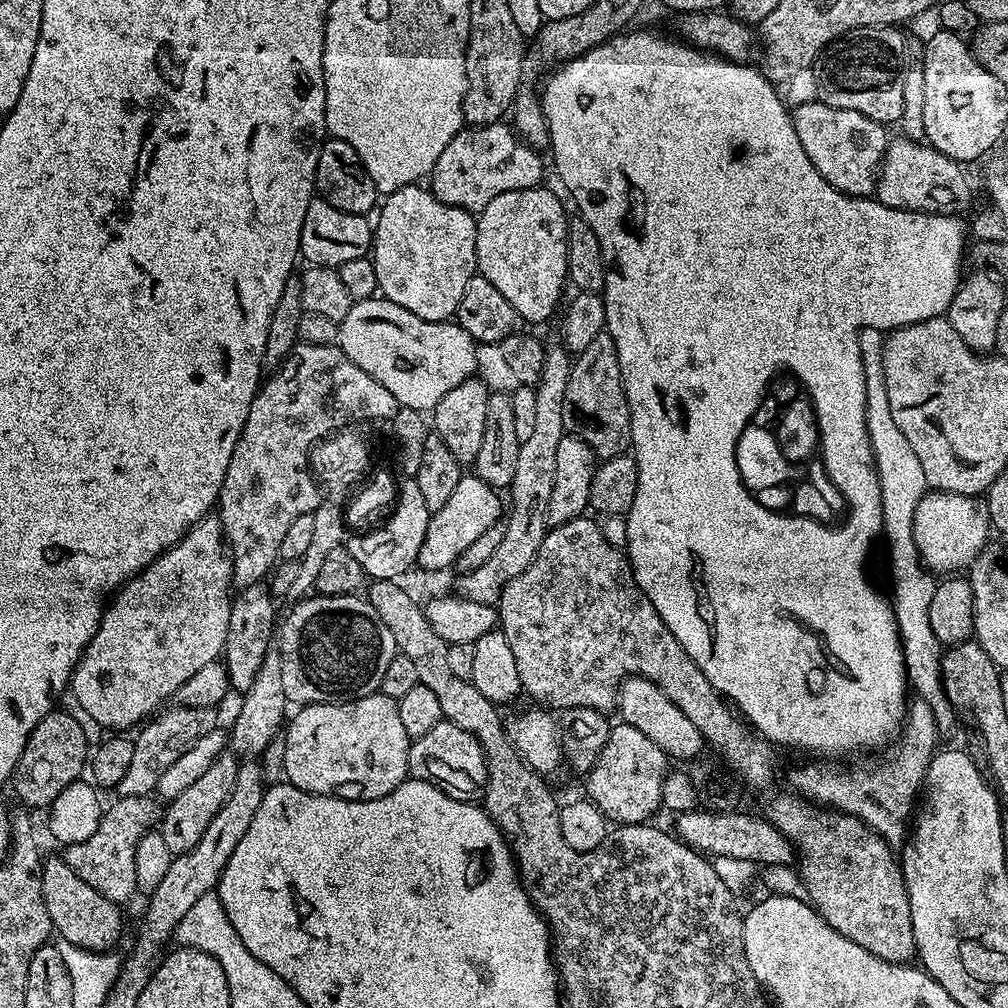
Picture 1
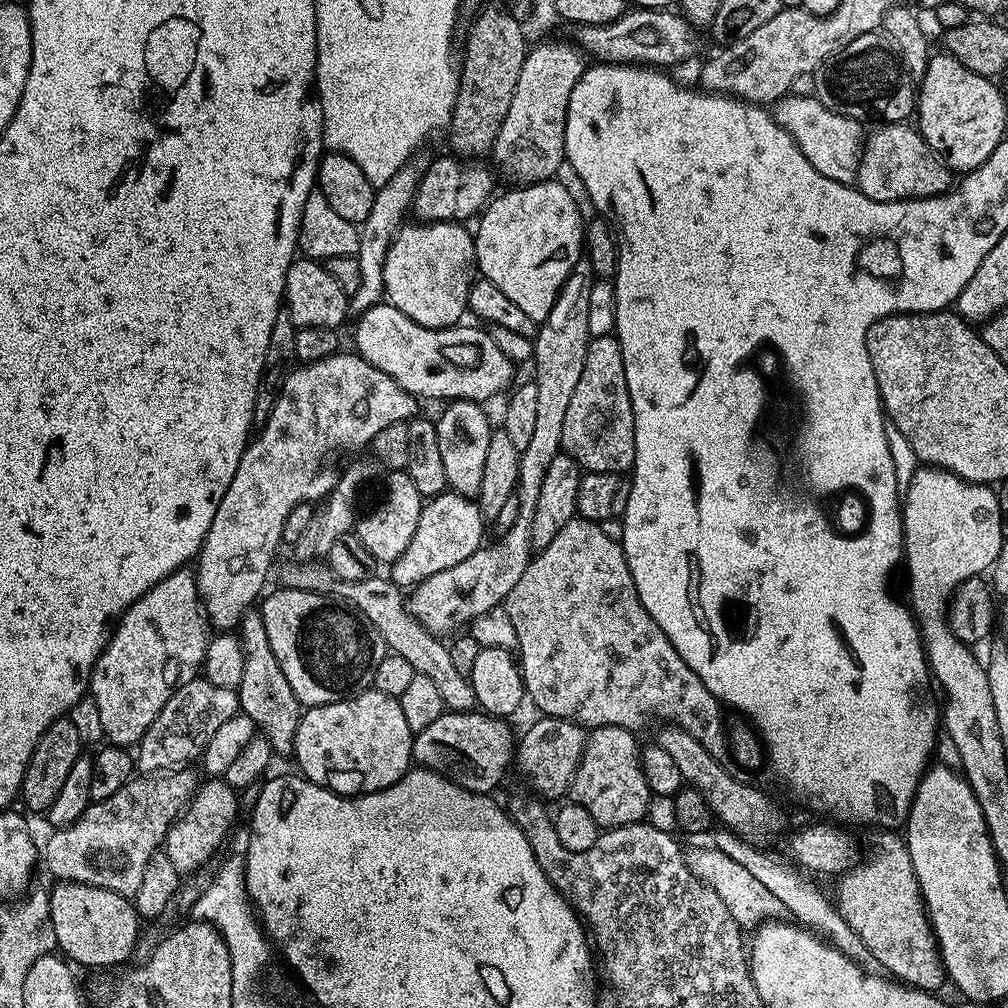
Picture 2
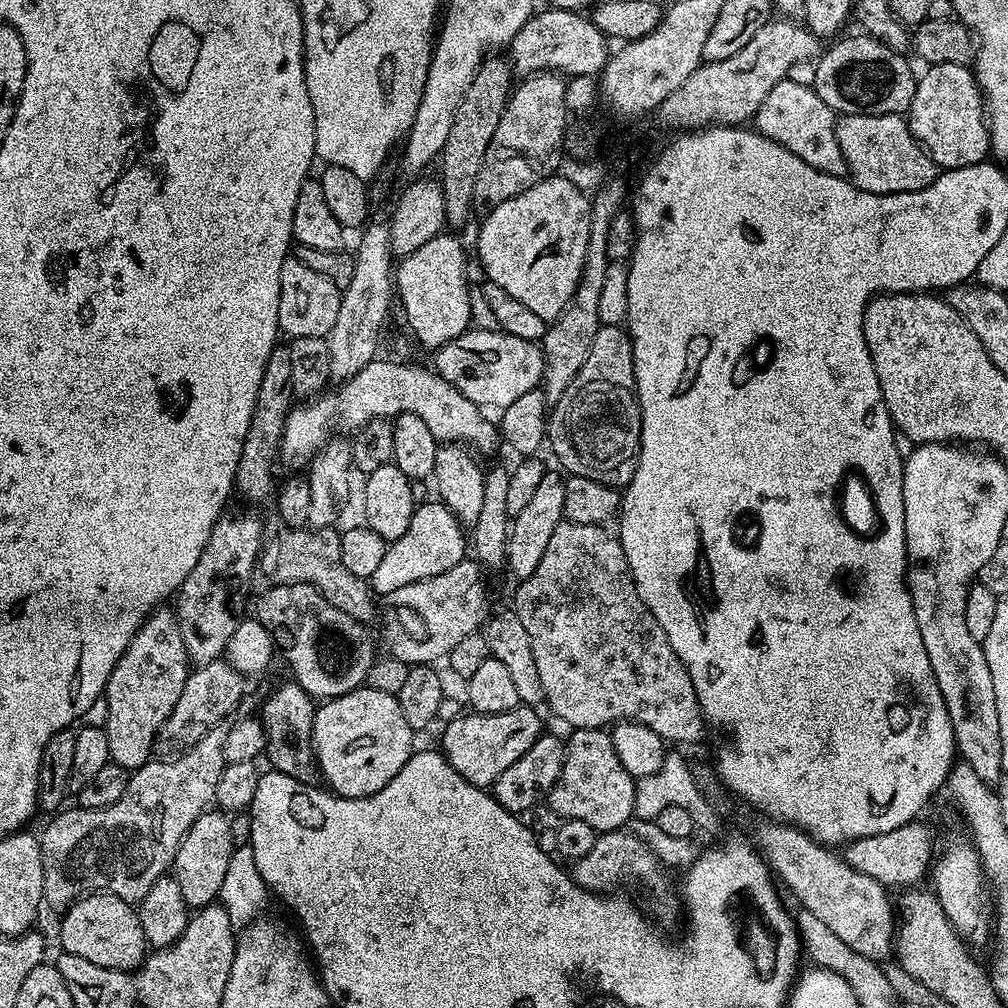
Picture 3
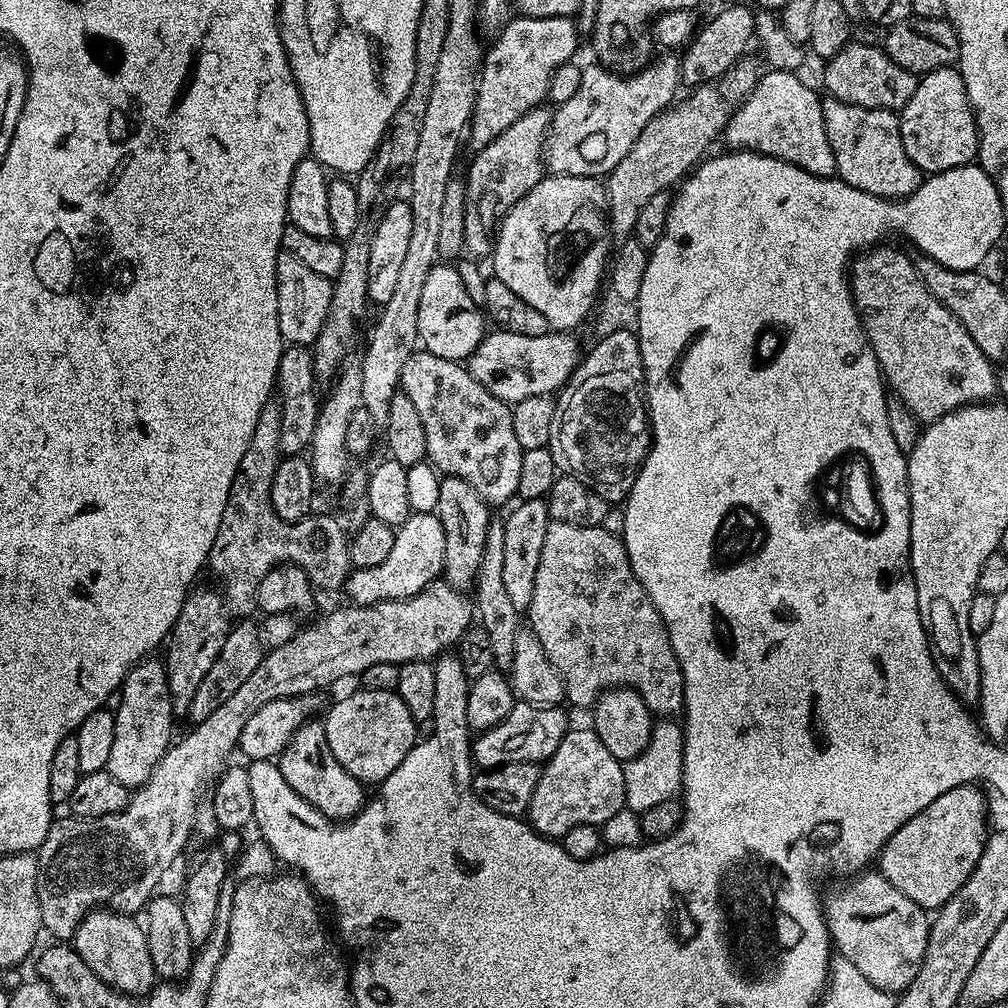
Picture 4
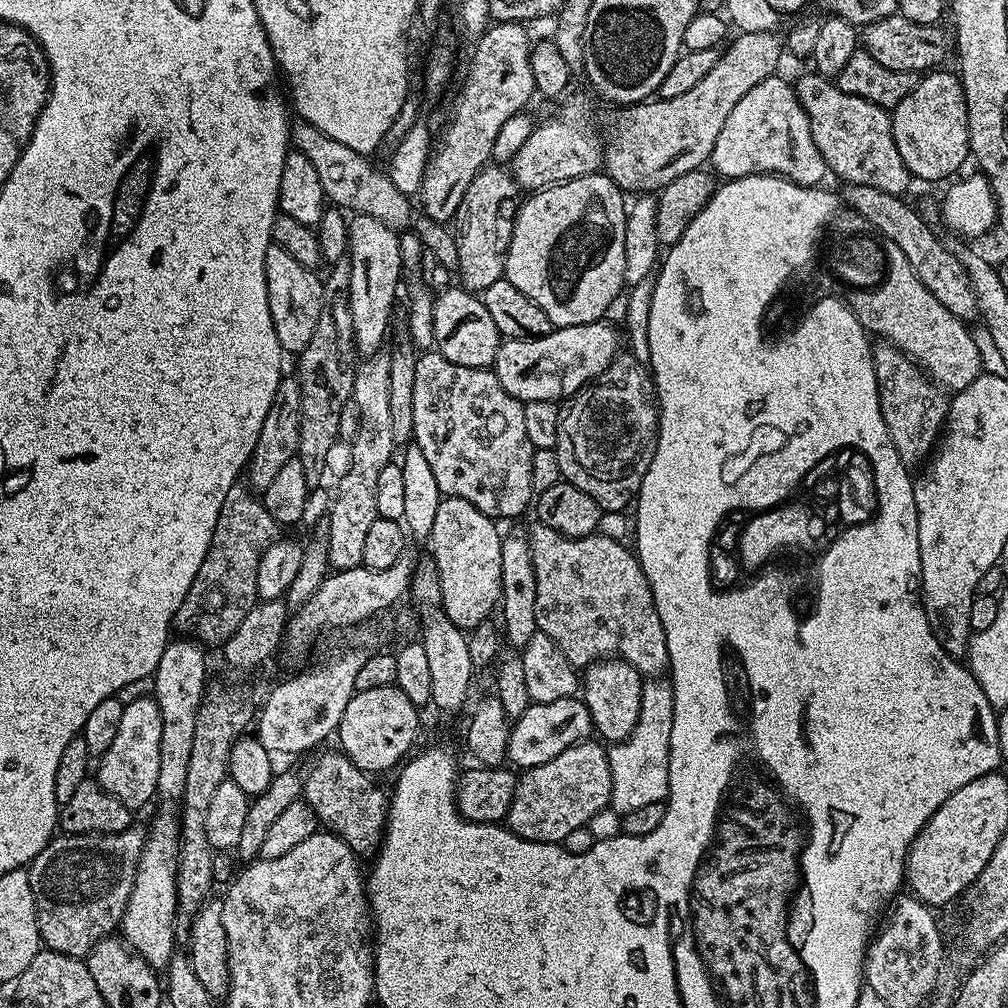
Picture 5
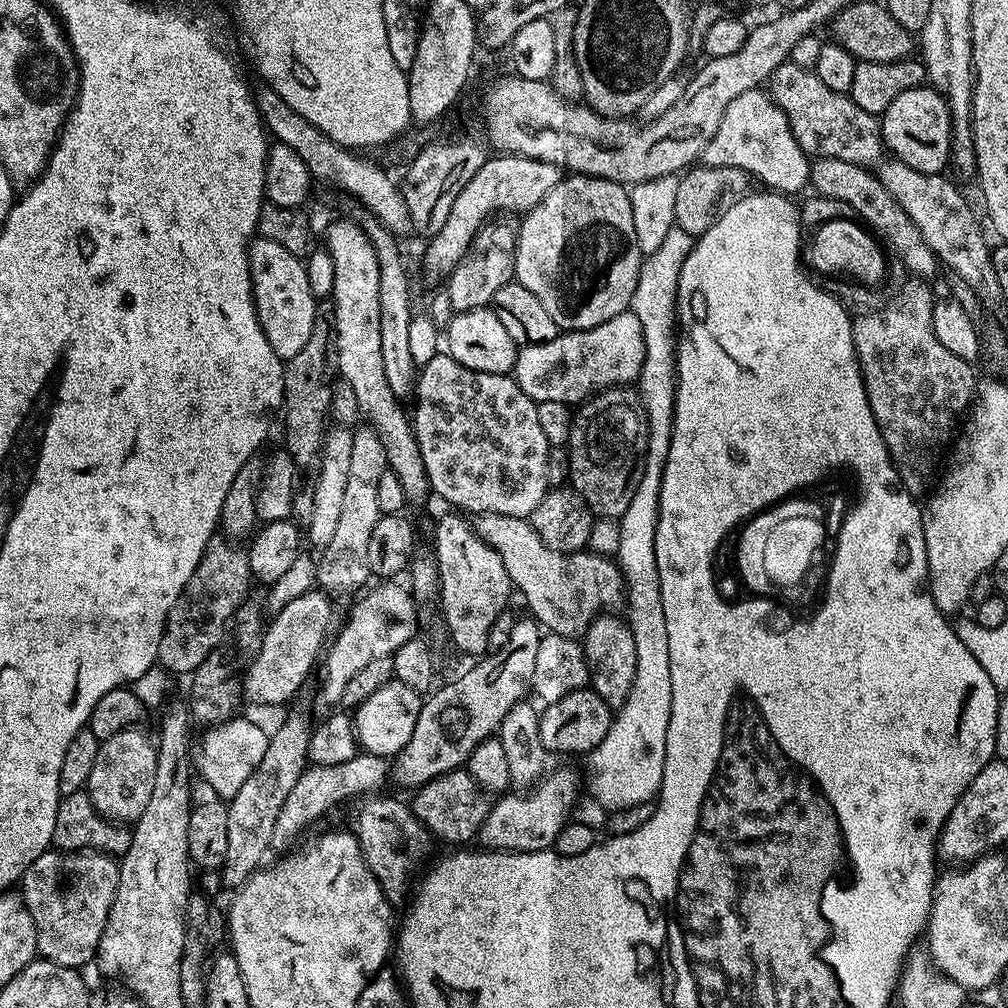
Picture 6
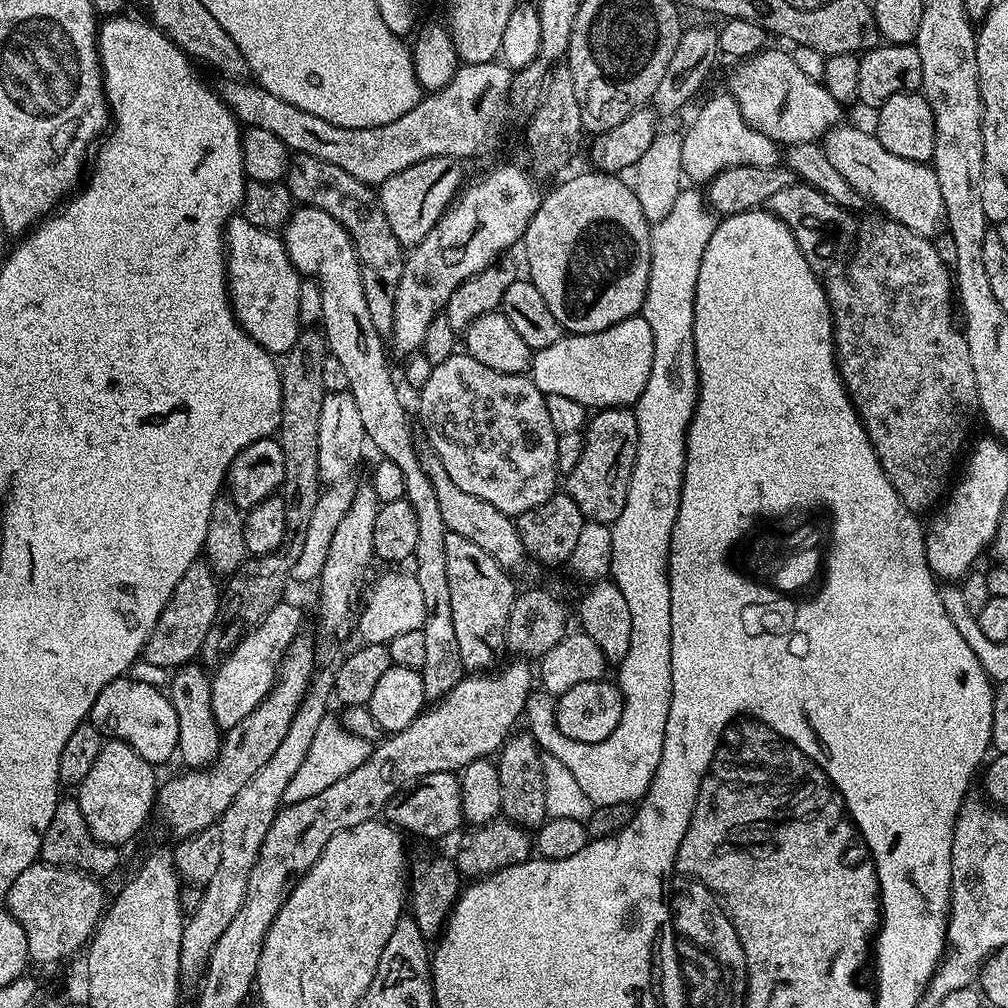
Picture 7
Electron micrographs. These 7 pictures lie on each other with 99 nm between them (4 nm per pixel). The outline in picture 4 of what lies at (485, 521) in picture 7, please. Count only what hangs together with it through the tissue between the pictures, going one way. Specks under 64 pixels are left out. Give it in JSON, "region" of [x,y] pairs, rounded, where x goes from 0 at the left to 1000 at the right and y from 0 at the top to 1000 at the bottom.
{"region":[[[545,515],[542,522],[542,535],[538,537],[538,558],[536,559],[536,569],[534,572],[534,590],[526,597],[522,604],[522,615],[526,618],[526,626],[538,637],[538,645],[542,645],[542,653],[550,661],[550,665],[558,673],[560,678],[560,689],[563,697],[572,698],[573,701],[582,703],[590,699],[591,693],[605,683],[627,683],[641,696],[641,700],[647,707],[655,712],[671,712],[679,705],[679,674],[673,653],[669,649],[669,641],[665,637],[665,629],[641,585],[633,577],[629,565],[625,562],[625,554],[621,550],[621,542],[618,535],[603,529],[599,523],[589,522],[565,522],[565,518],[554,518]]]}

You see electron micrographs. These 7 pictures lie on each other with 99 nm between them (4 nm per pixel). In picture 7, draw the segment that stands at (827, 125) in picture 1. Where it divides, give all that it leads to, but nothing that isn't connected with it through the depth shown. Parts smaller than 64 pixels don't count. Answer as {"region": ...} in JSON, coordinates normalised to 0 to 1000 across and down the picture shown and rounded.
{"region":[[[724,93],[710,95],[699,101],[694,112],[687,119],[683,132],[677,135],[677,165],[679,174],[684,180],[706,178],[724,166],[740,165],[768,166],[772,144],[760,133],[745,127],[732,109],[732,101]]]}

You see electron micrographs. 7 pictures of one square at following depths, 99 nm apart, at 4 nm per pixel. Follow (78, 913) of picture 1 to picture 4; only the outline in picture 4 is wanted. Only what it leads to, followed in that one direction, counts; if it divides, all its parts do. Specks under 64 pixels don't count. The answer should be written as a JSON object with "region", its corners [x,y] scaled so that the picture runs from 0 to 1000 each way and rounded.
{"region":[[[96,903],[85,907],[77,919],[75,928],[69,934],[76,946],[105,974],[117,984],[128,988],[145,988],[151,983],[157,969],[153,954],[149,950],[147,926],[138,912],[121,905]]]}

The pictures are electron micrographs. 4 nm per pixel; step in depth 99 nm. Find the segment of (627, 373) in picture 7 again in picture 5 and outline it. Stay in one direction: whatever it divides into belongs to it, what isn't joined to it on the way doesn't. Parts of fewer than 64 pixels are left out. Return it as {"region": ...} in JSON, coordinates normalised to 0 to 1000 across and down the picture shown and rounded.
{"region":[[[590,317],[577,323],[552,325],[546,331],[529,337],[501,336],[492,352],[490,368],[494,379],[510,395],[559,398],[566,395],[579,382],[596,373],[607,362],[607,356],[616,348],[617,333],[599,317]]]}

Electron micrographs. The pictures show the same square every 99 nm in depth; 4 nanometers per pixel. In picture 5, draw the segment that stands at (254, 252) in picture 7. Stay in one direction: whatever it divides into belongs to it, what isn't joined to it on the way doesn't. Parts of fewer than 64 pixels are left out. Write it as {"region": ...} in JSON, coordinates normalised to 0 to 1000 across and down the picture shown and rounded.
{"region":[[[269,245],[264,248],[264,292],[268,296],[268,315],[272,315],[272,327],[283,350],[296,351],[308,339],[315,312],[321,299],[320,277],[309,266],[300,264],[284,248]]]}

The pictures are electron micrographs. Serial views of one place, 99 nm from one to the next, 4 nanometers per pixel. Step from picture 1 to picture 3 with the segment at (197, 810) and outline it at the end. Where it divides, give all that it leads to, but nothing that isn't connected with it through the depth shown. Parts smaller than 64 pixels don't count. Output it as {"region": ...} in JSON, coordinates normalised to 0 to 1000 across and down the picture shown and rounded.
{"region":[[[204,804],[190,816],[188,823],[181,831],[171,853],[170,868],[175,870],[181,891],[185,891],[188,902],[197,903],[206,897],[215,896],[220,874],[224,872],[224,862],[228,860],[228,851],[232,834],[230,834],[230,817],[221,805]]]}

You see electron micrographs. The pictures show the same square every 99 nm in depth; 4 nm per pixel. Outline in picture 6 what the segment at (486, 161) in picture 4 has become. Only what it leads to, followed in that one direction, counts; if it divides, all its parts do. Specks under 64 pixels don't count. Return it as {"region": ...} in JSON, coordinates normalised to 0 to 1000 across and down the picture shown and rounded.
{"region":[[[492,212],[480,219],[464,245],[464,250],[457,256],[456,263],[442,275],[449,311],[485,305],[490,292],[494,292],[498,284],[509,281],[512,272],[512,241],[515,235],[516,218],[511,213]]]}

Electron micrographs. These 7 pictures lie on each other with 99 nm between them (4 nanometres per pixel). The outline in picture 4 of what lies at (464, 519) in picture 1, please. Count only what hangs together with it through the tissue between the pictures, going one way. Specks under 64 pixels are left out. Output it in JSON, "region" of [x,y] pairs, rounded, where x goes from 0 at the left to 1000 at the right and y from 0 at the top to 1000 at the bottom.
{"region":[[[410,508],[402,520],[393,524],[391,543],[383,558],[375,562],[352,564],[346,570],[343,588],[350,600],[371,601],[375,597],[387,597],[407,593],[439,568],[442,554],[442,530],[438,530],[438,518],[430,509]]]}

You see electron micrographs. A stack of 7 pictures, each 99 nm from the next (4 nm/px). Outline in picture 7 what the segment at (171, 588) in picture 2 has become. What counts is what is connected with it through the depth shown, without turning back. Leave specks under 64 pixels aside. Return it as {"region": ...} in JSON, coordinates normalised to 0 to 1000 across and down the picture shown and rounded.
{"region":[[[104,733],[97,756],[93,756],[89,768],[81,772],[76,785],[79,787],[73,790],[85,812],[85,819],[89,819],[89,827],[93,827],[97,835],[123,839],[142,823],[157,794],[155,766],[152,758],[141,752],[133,740],[121,734]]]}

